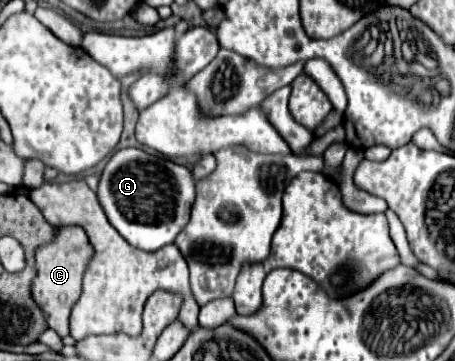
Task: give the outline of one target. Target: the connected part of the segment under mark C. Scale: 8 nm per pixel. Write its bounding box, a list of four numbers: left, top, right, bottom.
[30,227,92,337]

